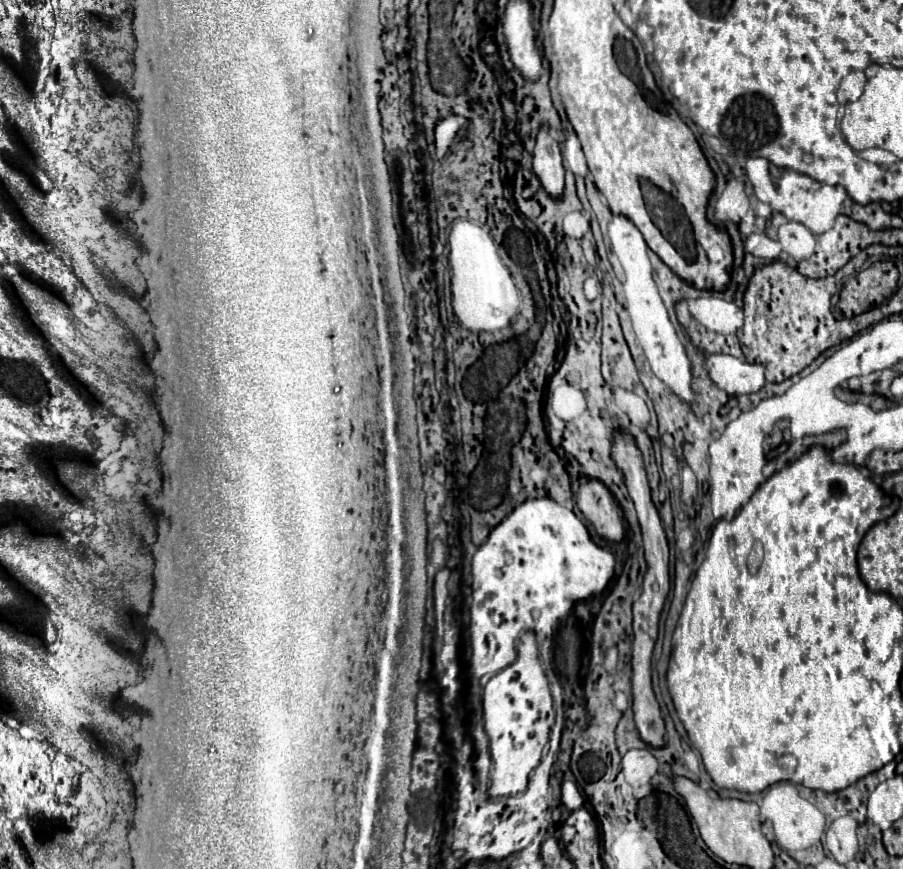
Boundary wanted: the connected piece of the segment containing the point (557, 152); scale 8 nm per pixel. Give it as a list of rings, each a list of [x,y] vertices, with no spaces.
[[[540,126],[536,134],[534,172],[550,196],[554,198],[562,196],[562,190],[564,190],[562,150],[560,150],[560,144],[550,136],[548,126]]]

